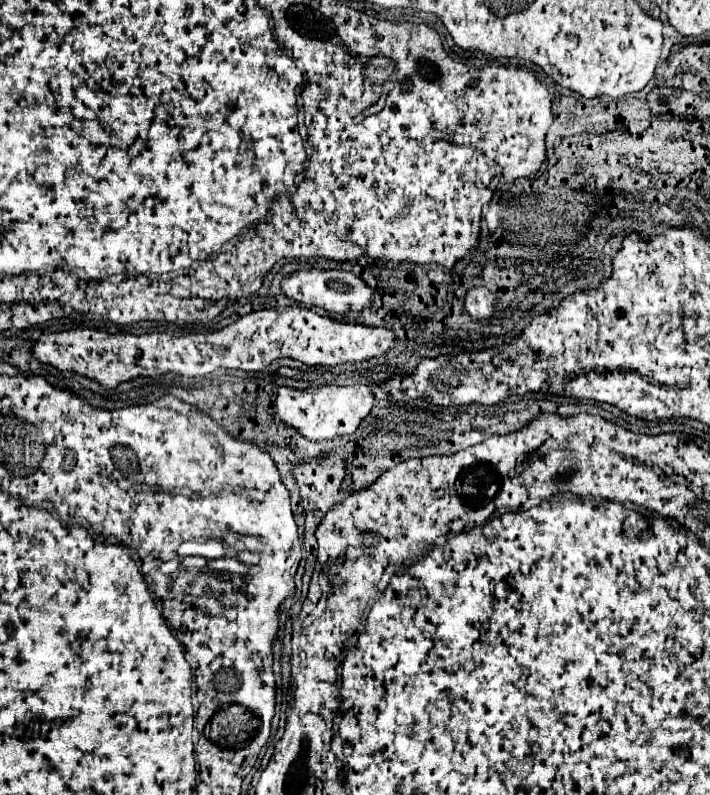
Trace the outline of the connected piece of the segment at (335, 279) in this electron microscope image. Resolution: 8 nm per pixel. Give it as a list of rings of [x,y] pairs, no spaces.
[[[310,269],[310,271],[298,271],[294,275],[288,275],[282,279],[282,289],[284,293],[304,305],[314,305],[322,307],[330,313],[350,313],[350,311],[362,311],[366,307],[372,307],[372,289],[366,285],[364,279],[356,277],[354,273],[346,271],[320,271],[320,269]]]

